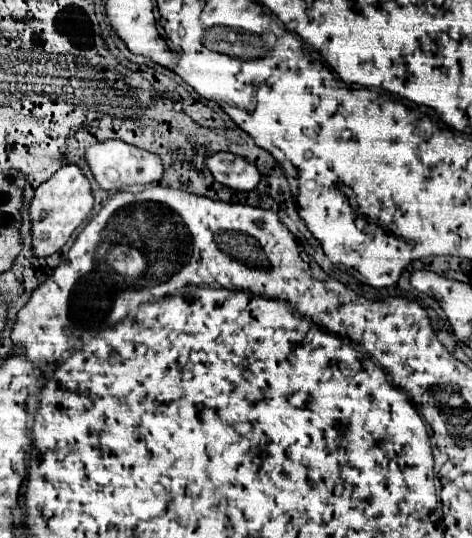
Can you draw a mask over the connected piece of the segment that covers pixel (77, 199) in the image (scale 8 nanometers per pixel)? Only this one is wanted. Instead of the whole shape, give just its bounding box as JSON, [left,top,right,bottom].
[31,165,93,257]

